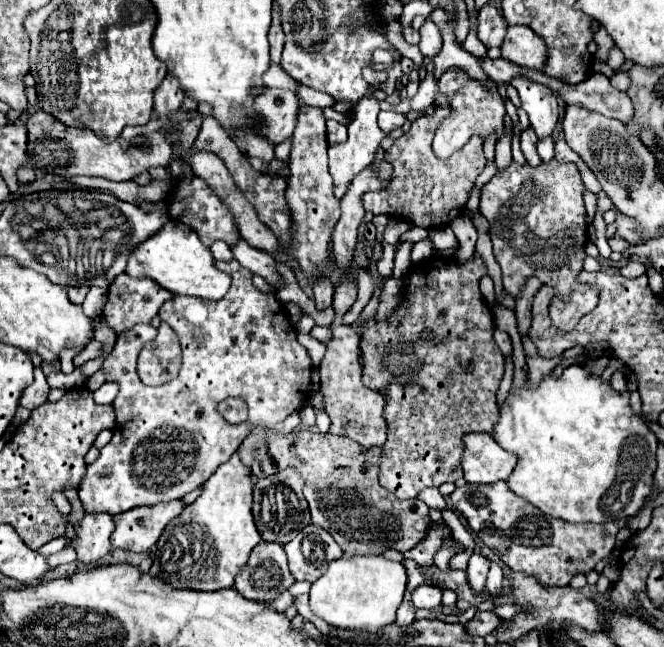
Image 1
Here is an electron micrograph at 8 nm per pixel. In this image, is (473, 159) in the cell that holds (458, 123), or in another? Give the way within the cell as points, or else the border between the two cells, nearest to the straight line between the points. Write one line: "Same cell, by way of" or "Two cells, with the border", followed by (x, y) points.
Two cells, with the border (443, 159), (449, 158), (449, 156), (452, 156), (457, 150), (460, 150), (465, 144), (468, 144), (472, 137), (481, 137), (484, 141)

